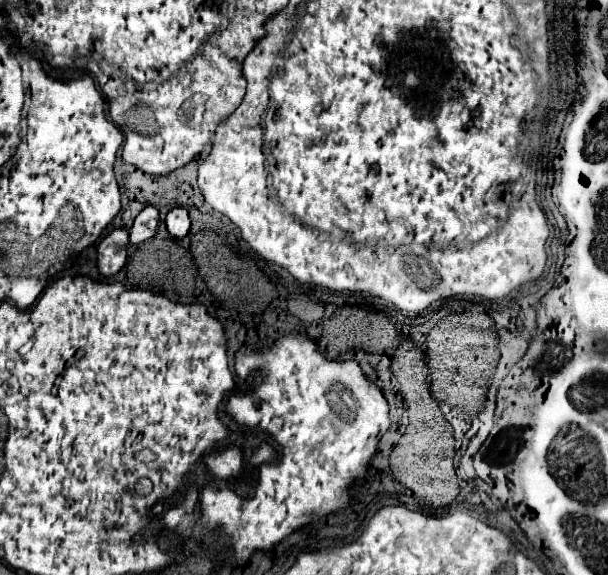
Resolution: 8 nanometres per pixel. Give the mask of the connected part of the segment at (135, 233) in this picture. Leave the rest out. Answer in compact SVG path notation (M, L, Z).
M150 205L144 207L142 213L134 219L134 223L132 223L132 227L130 227L130 237L128 237L128 241L130 241L132 245L144 243L146 239L154 237L156 229L158 229L158 223L160 223L158 211L156 211L154 207L150 207Z

